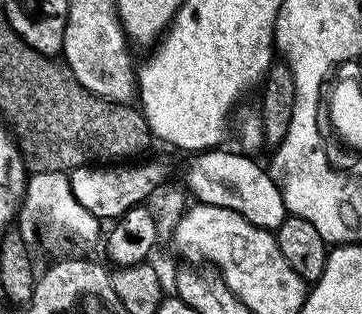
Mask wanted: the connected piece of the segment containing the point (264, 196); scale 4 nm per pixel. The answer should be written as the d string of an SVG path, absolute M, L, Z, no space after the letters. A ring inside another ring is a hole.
M228 148L209 149L206 152L196 153L187 168L188 191L196 197L194 199L207 205L223 206L233 209L240 216L247 218L253 225L276 231L288 216L286 204L275 182L270 178L268 169L261 163L257 164L254 157L237 151L231 152Z

